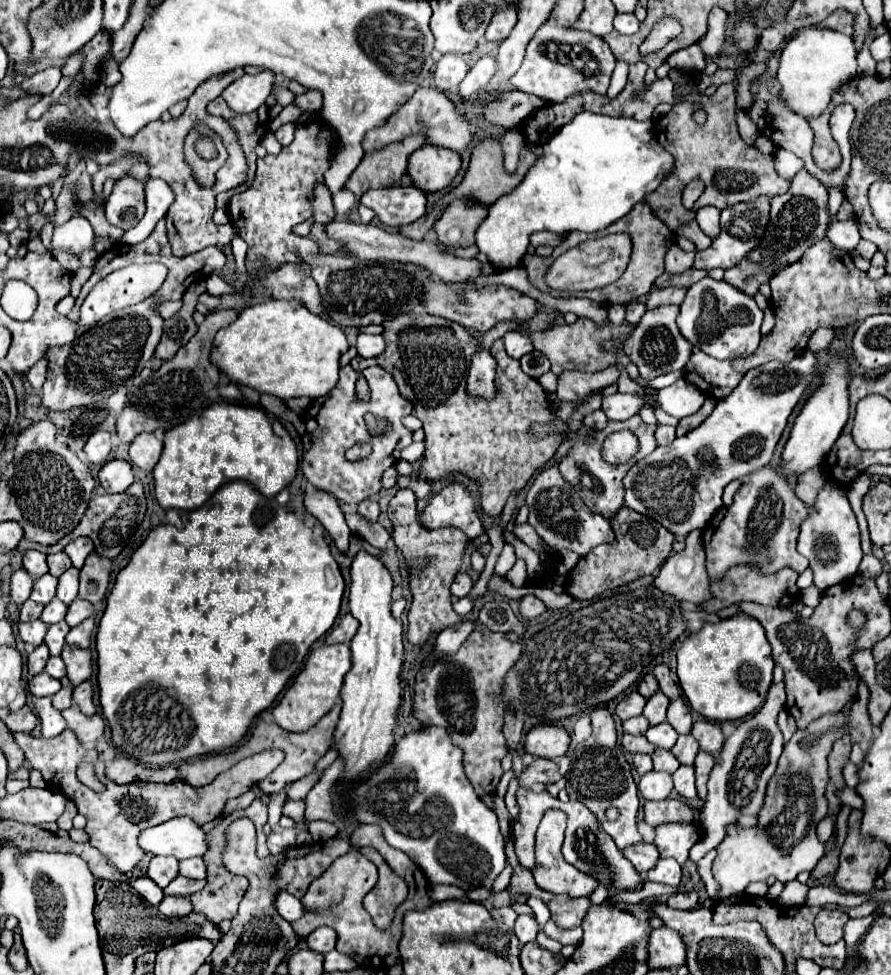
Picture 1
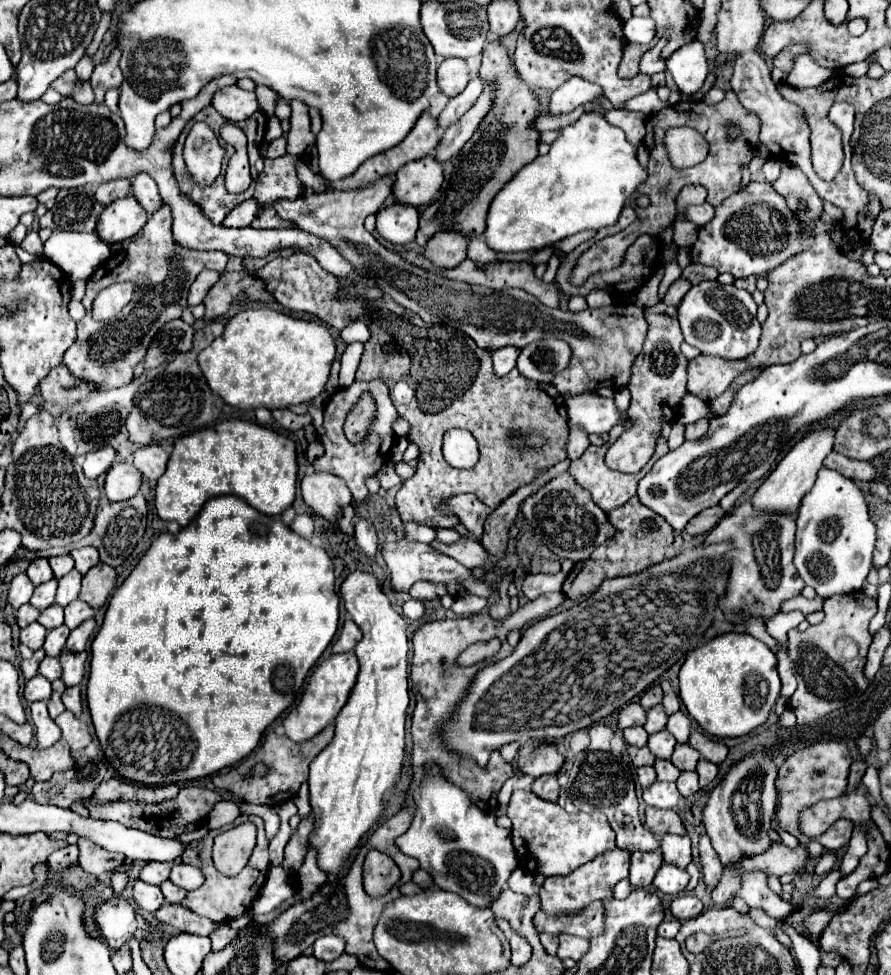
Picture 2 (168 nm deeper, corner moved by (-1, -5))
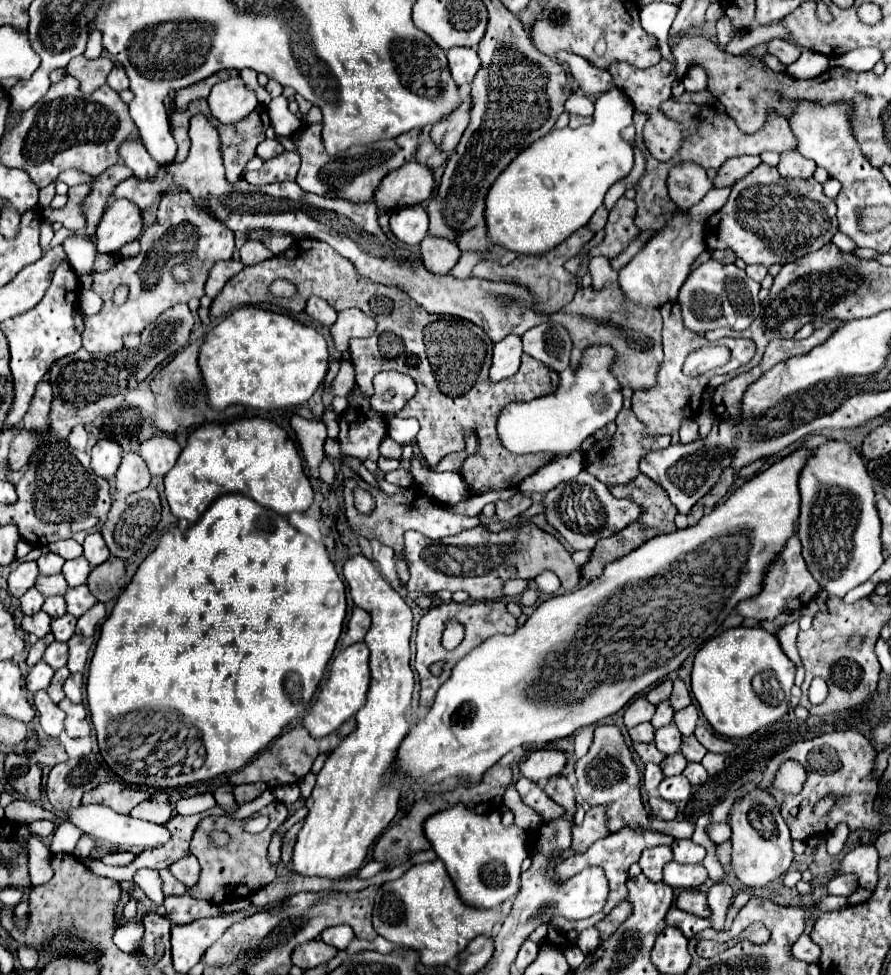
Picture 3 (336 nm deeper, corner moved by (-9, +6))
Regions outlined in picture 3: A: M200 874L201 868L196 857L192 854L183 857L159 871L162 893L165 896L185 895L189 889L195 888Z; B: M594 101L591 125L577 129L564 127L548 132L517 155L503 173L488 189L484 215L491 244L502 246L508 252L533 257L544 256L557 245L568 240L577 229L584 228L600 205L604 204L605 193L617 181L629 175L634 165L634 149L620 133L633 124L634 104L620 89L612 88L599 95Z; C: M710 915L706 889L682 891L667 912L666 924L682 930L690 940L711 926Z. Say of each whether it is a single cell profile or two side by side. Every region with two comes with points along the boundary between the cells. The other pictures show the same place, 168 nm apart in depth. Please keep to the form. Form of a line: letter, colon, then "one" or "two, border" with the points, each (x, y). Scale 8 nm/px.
A: two, border (167, 867), (177, 879), (187, 890)
B: one
C: two, border (673, 905), (697, 916), (708, 918)

